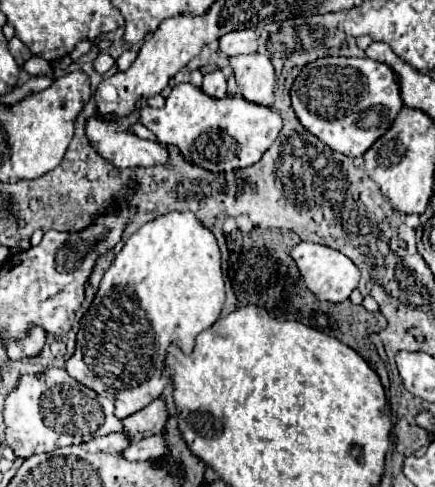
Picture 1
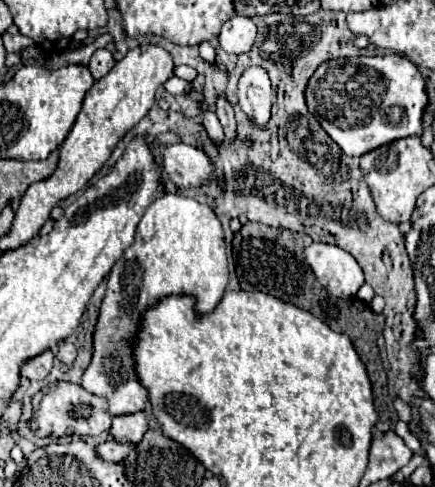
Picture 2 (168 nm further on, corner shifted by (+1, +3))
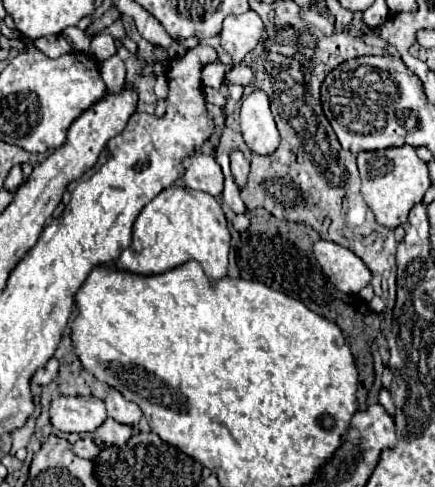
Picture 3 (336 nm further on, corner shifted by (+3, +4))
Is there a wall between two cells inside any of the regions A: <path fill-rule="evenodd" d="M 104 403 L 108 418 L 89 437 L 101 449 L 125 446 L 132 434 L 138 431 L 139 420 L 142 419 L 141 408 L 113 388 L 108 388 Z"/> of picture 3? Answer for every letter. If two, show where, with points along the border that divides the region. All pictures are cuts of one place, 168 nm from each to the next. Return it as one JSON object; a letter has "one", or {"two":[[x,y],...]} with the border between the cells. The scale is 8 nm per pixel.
{"A":{"two":[[108,417],[112,417],[116,421],[130,426],[135,431]]}}

